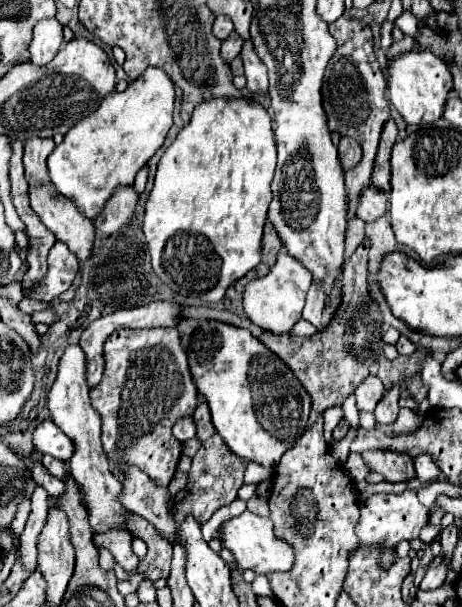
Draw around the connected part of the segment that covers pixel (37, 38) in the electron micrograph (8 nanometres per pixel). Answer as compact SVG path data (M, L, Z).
M56 17L50 19L40 19L34 25L34 37L30 43L30 61L34 65L46 65L62 47L64 37L62 37L62 25L58 23Z

